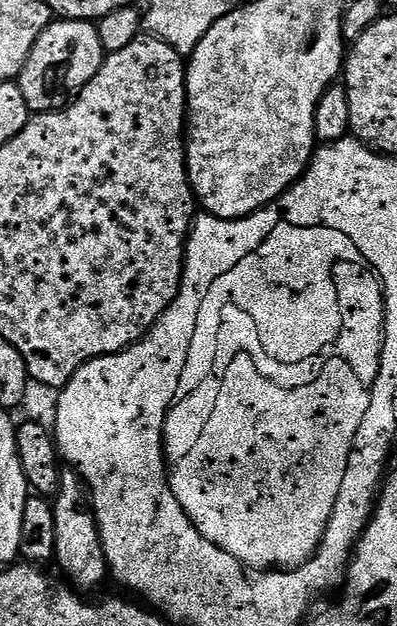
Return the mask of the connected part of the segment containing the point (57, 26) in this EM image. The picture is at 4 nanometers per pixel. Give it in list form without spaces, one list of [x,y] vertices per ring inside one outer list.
[[[53,20],[46,31],[38,35],[38,43],[34,43],[24,70],[20,72],[18,84],[22,99],[26,99],[33,114],[63,109],[75,94],[86,87],[86,83],[90,83],[90,79],[94,79],[94,75],[98,75],[105,56],[102,39],[98,39],[93,22]]]

